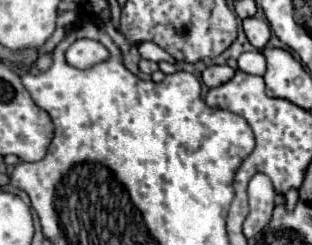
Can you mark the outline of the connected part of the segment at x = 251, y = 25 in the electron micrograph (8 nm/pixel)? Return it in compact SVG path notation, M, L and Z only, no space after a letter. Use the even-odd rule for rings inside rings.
M245 18L245 20L243 20L243 30L245 30L247 40L249 40L257 50L265 48L267 42L269 42L269 38L271 38L269 26L267 26L263 20L259 20L259 18Z

